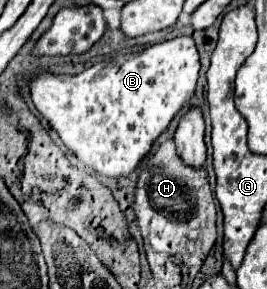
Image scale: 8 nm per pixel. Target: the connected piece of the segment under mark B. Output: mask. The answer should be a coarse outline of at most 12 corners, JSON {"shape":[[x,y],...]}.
{"shape":[[178,36],[30,80],[80,162],[128,176],[190,106]]}

